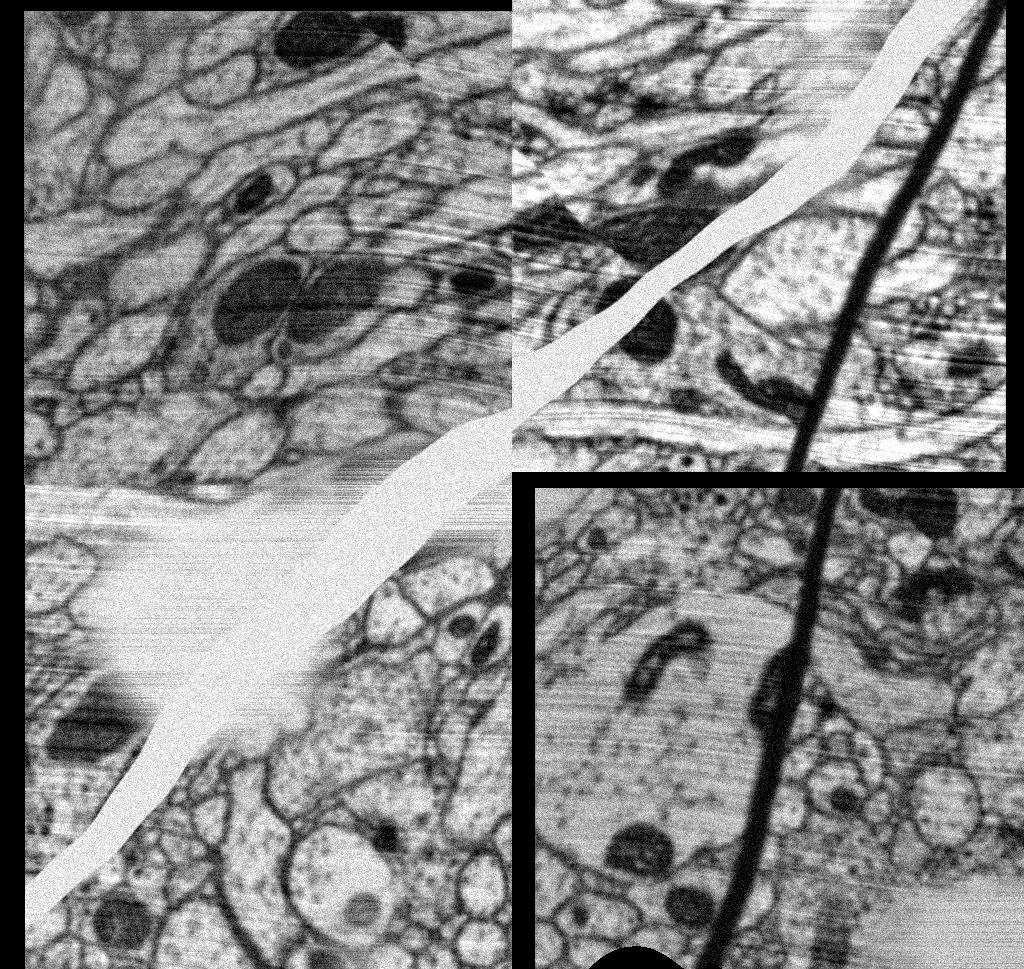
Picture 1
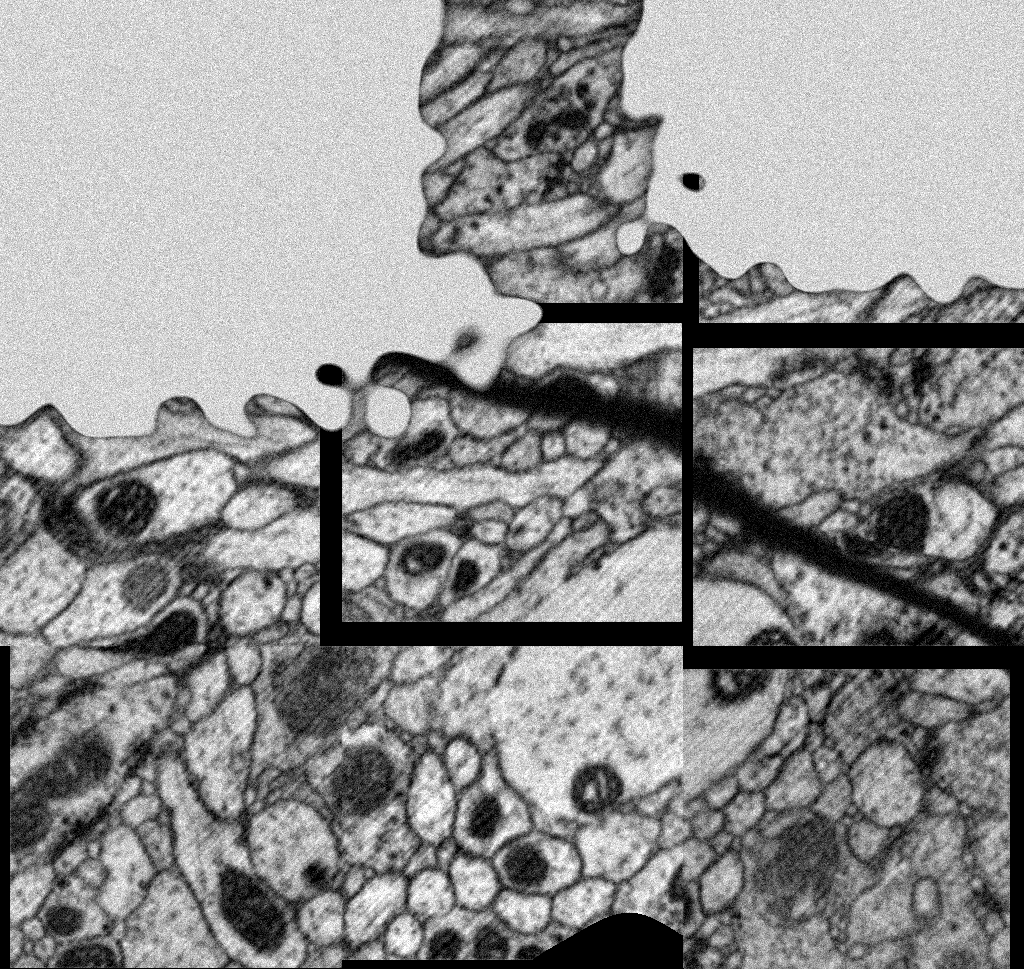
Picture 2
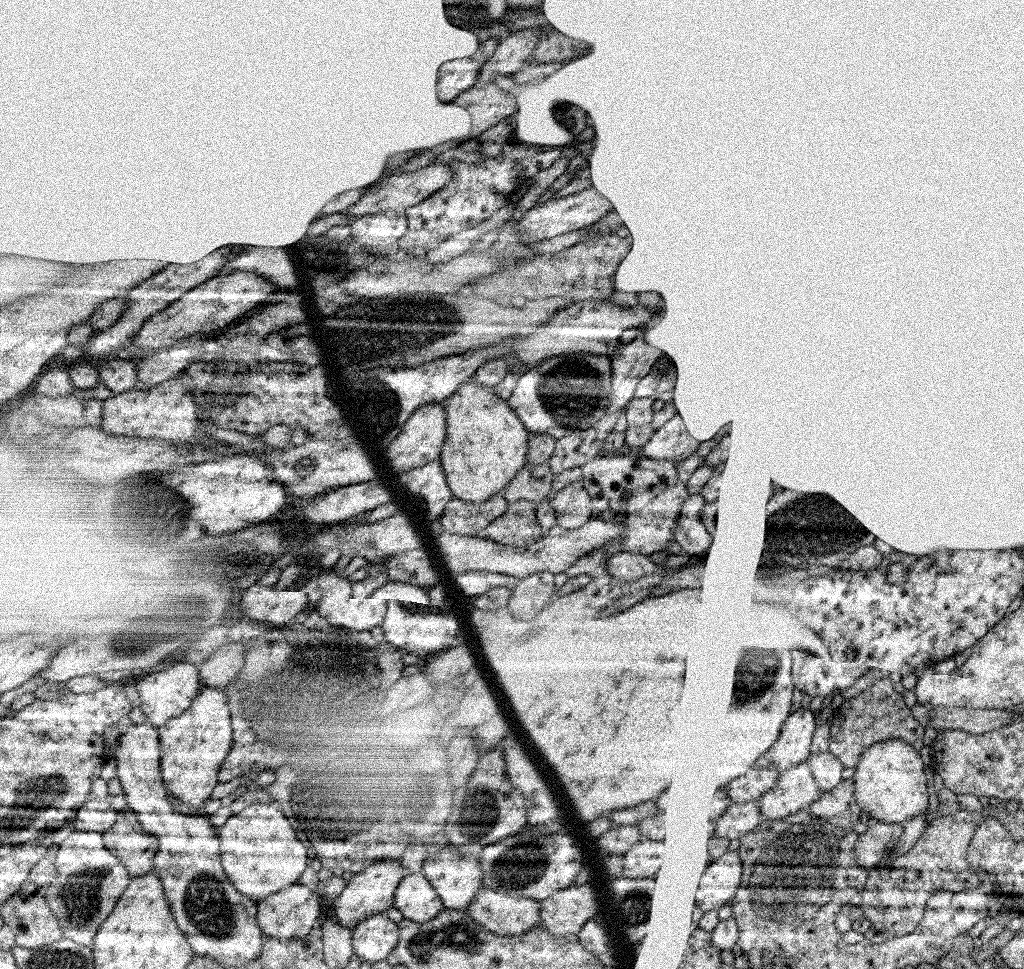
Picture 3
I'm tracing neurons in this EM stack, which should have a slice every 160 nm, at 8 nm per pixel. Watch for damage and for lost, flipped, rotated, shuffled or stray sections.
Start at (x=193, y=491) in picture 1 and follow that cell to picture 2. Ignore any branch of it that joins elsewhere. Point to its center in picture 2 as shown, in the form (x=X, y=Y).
(x=256, y=505)

